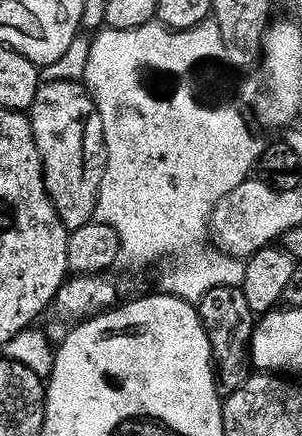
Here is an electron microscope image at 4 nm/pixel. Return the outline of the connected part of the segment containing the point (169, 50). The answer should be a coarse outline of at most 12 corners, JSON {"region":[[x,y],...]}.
{"region":[[215,20],[78,36],[42,83],[103,120],[96,221],[200,304],[245,262],[206,241],[262,147]]}

